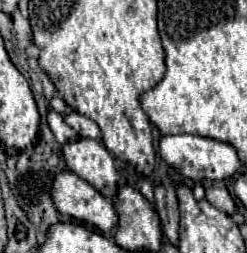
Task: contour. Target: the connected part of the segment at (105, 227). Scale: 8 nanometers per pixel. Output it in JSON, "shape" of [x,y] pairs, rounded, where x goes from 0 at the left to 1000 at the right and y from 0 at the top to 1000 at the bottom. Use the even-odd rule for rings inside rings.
{"shape":[[[239,672],[231,704],[215,704],[215,806],[239,846],[377,885],[417,917],[449,917],[474,893],[474,838],[449,791],[279,672]]]}

